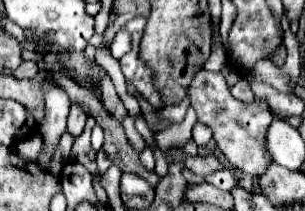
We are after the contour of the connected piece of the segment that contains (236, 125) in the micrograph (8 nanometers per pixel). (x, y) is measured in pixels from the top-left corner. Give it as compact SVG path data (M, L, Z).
M187 95L191 107L197 113L197 121L207 125L213 131L213 141L229 159L229 163L251 177L259 177L267 165L271 163L271 155L265 151L265 131L271 123L271 109L263 99L255 99L253 103L245 105L233 95Z

